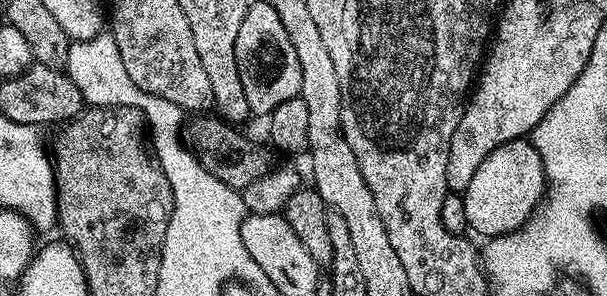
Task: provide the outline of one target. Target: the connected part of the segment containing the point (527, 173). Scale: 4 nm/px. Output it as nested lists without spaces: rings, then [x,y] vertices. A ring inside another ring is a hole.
[[[531,139],[511,140],[490,154],[478,166],[470,186],[463,192],[466,202],[466,216],[471,231],[483,238],[505,236],[507,232],[516,232],[541,207],[546,196],[546,177],[542,158],[532,145]]]

